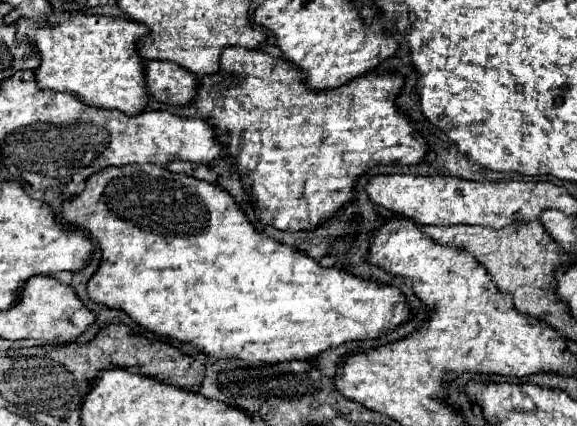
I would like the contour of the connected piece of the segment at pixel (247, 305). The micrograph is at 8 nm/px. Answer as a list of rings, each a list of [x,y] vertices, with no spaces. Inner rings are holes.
[[[128,164],[126,168],[104,168],[102,172],[88,178],[86,190],[80,196],[76,196],[74,200],[66,200],[62,206],[64,218],[68,222],[88,230],[102,246],[102,256],[104,256],[102,264],[96,270],[96,274],[92,276],[92,280],[88,282],[88,296],[94,302],[102,302],[108,308],[124,310],[134,322],[148,328],[150,332],[192,344],[208,356],[216,356],[216,358],[234,356],[244,362],[268,362],[268,364],[286,362],[286,360],[310,360],[330,348],[344,344],[344,342],[380,338],[382,334],[396,330],[400,324],[410,320],[412,310],[406,302],[406,296],[396,286],[364,280],[364,278],[358,278],[352,272],[336,268],[336,266],[324,268],[320,262],[306,256],[298,248],[280,244],[280,242],[272,240],[270,236],[266,236],[264,232],[258,232],[246,218],[244,210],[236,204],[236,200],[222,186],[214,186],[210,182],[202,182],[202,180],[186,176],[186,174],[174,174],[174,172],[168,172],[166,168],[158,168],[158,172],[152,172],[152,168],[154,168],[152,164],[142,164],[142,166]]]

